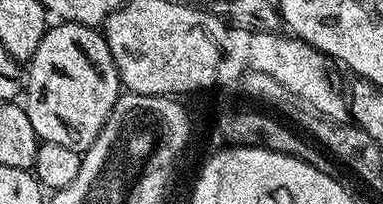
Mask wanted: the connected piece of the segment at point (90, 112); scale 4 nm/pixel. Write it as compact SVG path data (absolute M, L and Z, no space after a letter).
M59 23L56 26L56 29L55 26L48 28L41 39L41 47L37 47L29 63L28 69L31 70L28 73L26 70L25 108L29 123L33 123L33 131L40 142L57 143L60 147L69 147L69 151L83 153L97 139L98 133L117 106L119 93L121 94L119 73L115 69L107 40L98 28L70 23Z

